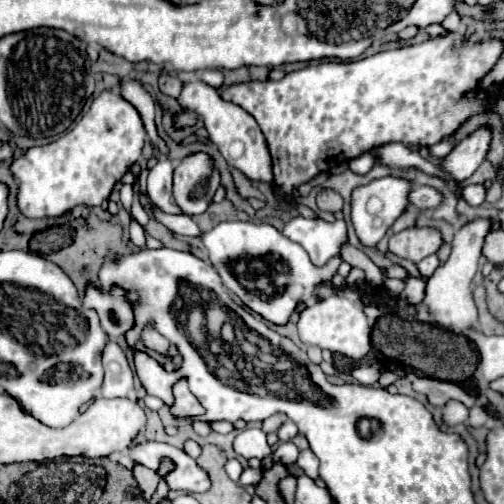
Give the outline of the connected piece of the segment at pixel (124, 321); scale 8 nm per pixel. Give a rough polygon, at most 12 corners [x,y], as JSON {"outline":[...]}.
{"outline":[[89,286],[83,304],[113,340],[135,326],[129,294]]}

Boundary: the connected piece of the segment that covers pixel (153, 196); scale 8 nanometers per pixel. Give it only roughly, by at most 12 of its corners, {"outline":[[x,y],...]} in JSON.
{"outline":[[173,162],[149,170],[147,196],[163,212],[183,214],[173,198]]}

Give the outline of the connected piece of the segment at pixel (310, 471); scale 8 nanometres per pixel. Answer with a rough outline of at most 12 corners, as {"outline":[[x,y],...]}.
{"outline":[[311,450],[299,452],[297,466],[313,480],[319,460]]}

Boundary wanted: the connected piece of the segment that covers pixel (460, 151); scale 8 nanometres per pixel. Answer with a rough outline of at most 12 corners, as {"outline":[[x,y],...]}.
{"outline":[[481,128],[461,140],[441,162],[463,182],[485,160],[491,134]]}

